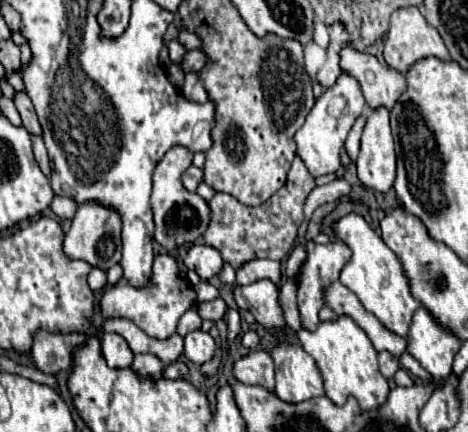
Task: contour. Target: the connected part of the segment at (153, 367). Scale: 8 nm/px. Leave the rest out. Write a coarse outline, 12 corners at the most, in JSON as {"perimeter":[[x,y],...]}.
{"perimeter":[[135,354],[131,368],[143,380],[161,380],[165,364],[153,354]]}

